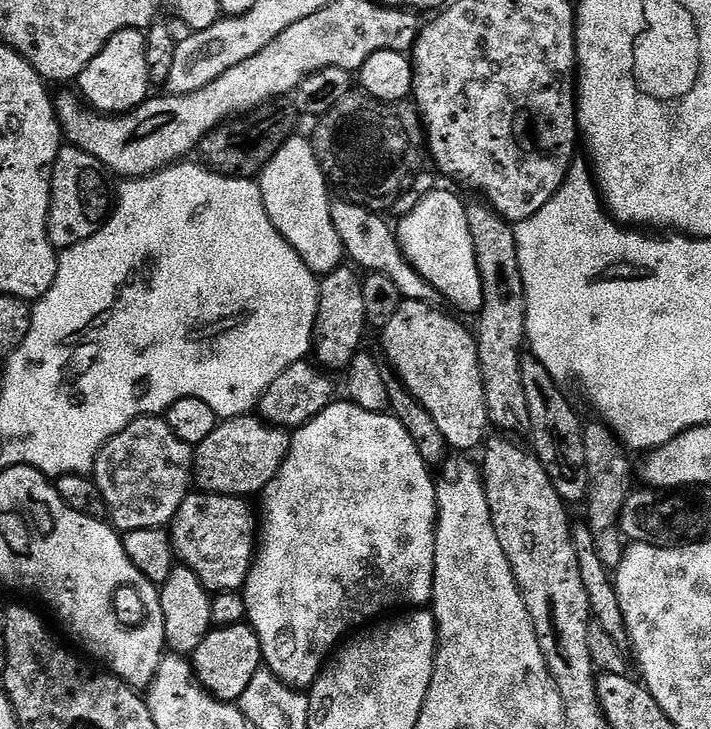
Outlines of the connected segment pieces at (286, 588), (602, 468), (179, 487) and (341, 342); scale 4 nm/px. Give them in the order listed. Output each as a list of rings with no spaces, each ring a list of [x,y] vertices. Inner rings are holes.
[[[333,402],[333,403],[332,403],[332,405],[331,405],[331,406],[330,406],[330,407],[329,407],[329,408],[327,408],[327,409],[326,409],[326,410],[322,410],[322,414],[318,414],[318,415],[317,415],[317,416],[315,416],[315,418],[314,418],[314,419],[312,419],[312,420],[311,420],[311,421],[310,421],[310,422],[306,422],[306,423],[305,423],[305,424],[304,424],[304,425],[303,425],[303,426],[301,426],[301,428],[298,428],[298,429],[295,429],[295,431],[293,431],[293,432],[292,432],[292,433],[291,433],[291,436],[290,436],[290,439],[289,439],[289,442],[288,442],[288,456],[287,456],[287,458],[285,458],[285,460],[284,460],[284,465],[282,465],[282,467],[280,467],[280,469],[279,469],[279,470],[278,470],[278,472],[277,472],[277,474],[276,474],[276,477],[274,477],[274,478],[273,478],[273,479],[272,479],[272,480],[271,480],[271,481],[270,481],[270,483],[269,483],[269,484],[268,484],[268,485],[267,485],[267,486],[266,486],[266,487],[264,487],[264,488],[263,488],[263,491],[262,491],[262,495],[261,495],[261,496],[260,496],[260,497],[259,497],[259,500],[260,500],[260,499],[261,499],[261,500],[260,500],[260,508],[259,508],[259,504],[258,504],[258,547],[257,547],[257,549],[256,549],[256,554],[255,554],[255,557],[254,557],[254,559],[253,559],[253,561],[252,561],[252,568],[251,568],[251,569],[249,569],[249,571],[248,571],[248,577],[247,577],[247,578],[246,578],[246,580],[245,580],[245,582],[244,582],[244,587],[243,587],[243,589],[242,589],[242,591],[243,591],[243,594],[244,594],[244,601],[245,601],[245,602],[246,602],[246,610],[247,610],[247,611],[248,611],[248,614],[247,614],[247,617],[246,617],[246,620],[247,620],[247,623],[249,623],[249,624],[251,624],[251,625],[252,625],[252,628],[253,628],[253,629],[254,629],[254,631],[256,631],[256,633],[257,633],[257,634],[258,634],[258,638],[259,638],[259,639],[260,639],[260,655],[261,655],[261,657],[262,657],[262,660],[263,660],[263,663],[264,663],[264,664],[265,664],[265,665],[266,665],[266,668],[267,668],[267,669],[268,669],[268,670],[269,670],[269,671],[271,671],[271,672],[272,672],[272,673],[273,673],[273,675],[275,675],[275,676],[277,676],[277,678],[279,678],[279,679],[280,679],[280,680],[281,680],[281,681],[282,681],[282,683],[284,683],[284,684],[286,684],[286,685],[288,685],[288,686],[289,686],[289,687],[291,687],[291,688],[292,688],[292,689],[299,689],[299,690],[308,690],[308,689],[311,689],[311,687],[312,687],[312,684],[313,684],[313,683],[314,683],[314,682],[315,682],[315,681],[316,681],[316,679],[317,679],[317,678],[319,678],[319,677],[320,677],[320,670],[321,670],[321,668],[323,668],[323,667],[324,667],[324,665],[325,665],[325,663],[326,663],[326,661],[327,661],[327,659],[328,659],[328,657],[329,657],[329,656],[331,656],[331,655],[332,655],[332,653],[333,653],[333,651],[334,651],[334,649],[335,649],[335,648],[336,648],[336,647],[337,647],[337,645],[339,645],[339,644],[340,644],[340,643],[341,643],[341,641],[343,641],[343,640],[344,640],[344,639],[345,639],[345,637],[347,637],[347,636],[348,636],[348,635],[349,635],[349,633],[351,633],[351,632],[352,632],[352,631],[353,631],[353,629],[355,629],[355,628],[356,628],[356,627],[357,627],[357,626],[360,626],[360,625],[363,625],[363,624],[364,624],[364,623],[365,623],[365,622],[368,622],[368,621],[371,621],[371,620],[372,620],[372,619],[373,619],[373,618],[376,618],[376,617],[372,617],[372,618],[371,618],[371,616],[376,616],[376,615],[378,615],[378,614],[379,614],[379,612],[384,612],[384,611],[386,611],[386,610],[387,610],[387,608],[396,608],[396,609],[392,609],[392,610],[408,610],[408,609],[411,609],[411,608],[412,608],[412,607],[413,607],[413,606],[424,606],[424,605],[427,605],[427,604],[428,604],[428,603],[429,603],[429,601],[431,601],[431,598],[432,598],[432,587],[433,587],[433,586],[434,586],[434,538],[435,538],[435,537],[436,537],[436,486],[437,486],[437,481],[436,481],[436,480],[435,480],[435,479],[433,479],[433,480],[432,480],[432,476],[431,476],[431,474],[430,474],[430,473],[428,473],[428,472],[431,472],[431,471],[430,471],[430,466],[429,466],[429,464],[428,464],[428,463],[426,463],[426,461],[425,461],[425,460],[424,460],[424,459],[423,459],[423,458],[422,458],[422,454],[418,454],[418,446],[414,446],[414,438],[410,438],[410,434],[406,434],[406,426],[402,426],[402,422],[398,422],[398,418],[397,418],[397,417],[396,417],[396,416],[393,416],[393,415],[391,415],[391,414],[389,414],[389,413],[388,413],[388,412],[371,412],[371,411],[370,411],[370,410],[362,410],[362,409],[361,409],[361,408],[359,408],[359,407],[358,407],[358,406],[357,406],[357,404],[354,404],[354,403],[351,403],[351,402],[343,402],[343,403],[344,403],[344,404],[340,404],[340,403],[341,403],[341,402]]]
[[[585,423],[584,449],[586,450],[586,462],[584,473],[588,479],[588,494],[584,500],[586,517],[584,523],[593,535],[594,551],[601,559],[602,564],[614,572],[621,564],[624,557],[625,543],[620,534],[620,512],[626,502],[626,498],[634,490],[634,468],[628,465],[629,453],[623,444],[616,439],[615,435],[603,423]]]
[[[139,416],[102,445],[96,455],[94,479],[112,527],[125,533],[171,525],[178,506],[190,494],[193,455],[193,445],[182,442],[160,416]]]
[[[341,266],[327,272],[320,280],[320,297],[316,310],[316,325],[312,330],[312,352],[321,369],[347,369],[348,363],[361,351],[364,328],[368,324],[366,306],[362,302],[361,273],[352,266]]]

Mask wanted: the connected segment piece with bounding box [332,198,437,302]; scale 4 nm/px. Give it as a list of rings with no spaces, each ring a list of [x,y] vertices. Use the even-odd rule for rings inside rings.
[[[347,198],[339,199],[332,200],[332,217],[334,230],[338,230],[338,238],[342,238],[345,257],[365,273],[386,274],[386,278],[392,279],[394,286],[398,286],[401,297],[405,300],[435,301],[437,294],[434,286],[430,286],[430,282],[426,282],[426,278],[422,278],[422,274],[418,274],[418,270],[414,270],[408,259],[400,253],[393,225],[388,225],[383,220],[385,217],[379,212],[363,208],[361,204],[353,204]]]

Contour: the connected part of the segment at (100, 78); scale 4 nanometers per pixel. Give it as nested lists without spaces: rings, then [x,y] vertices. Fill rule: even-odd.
[[[127,28],[114,34],[114,38],[110,38],[110,42],[102,46],[97,56],[90,58],[82,74],[76,77],[74,84],[78,89],[80,99],[92,111],[101,114],[133,112],[150,96],[146,50],[147,35],[141,29]]]

